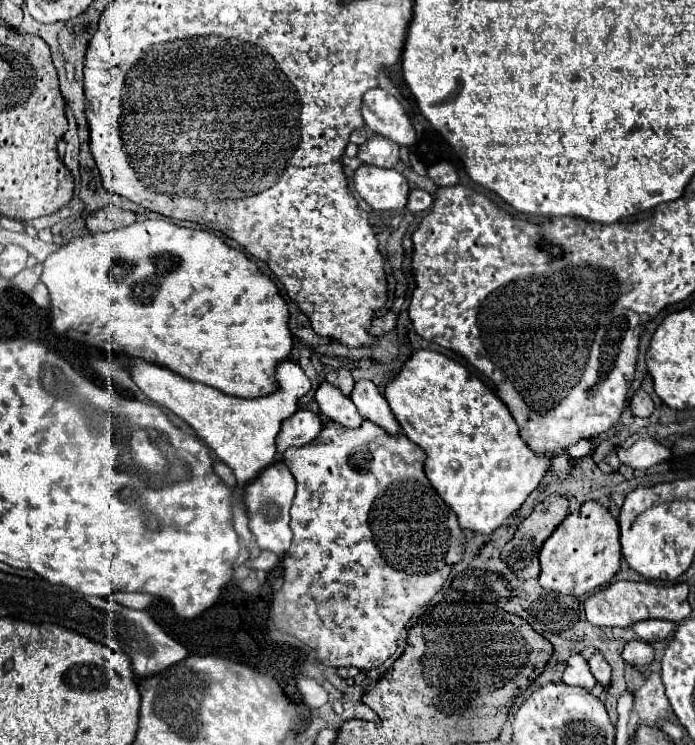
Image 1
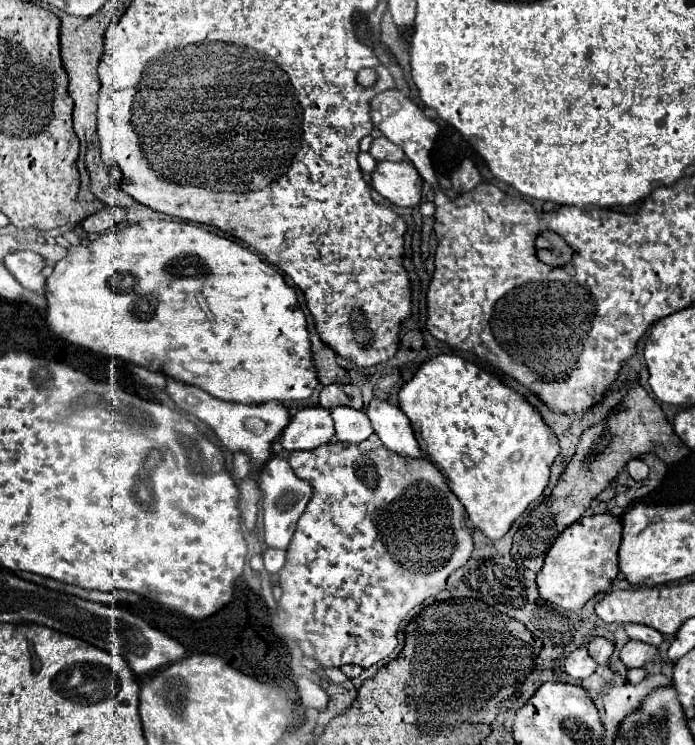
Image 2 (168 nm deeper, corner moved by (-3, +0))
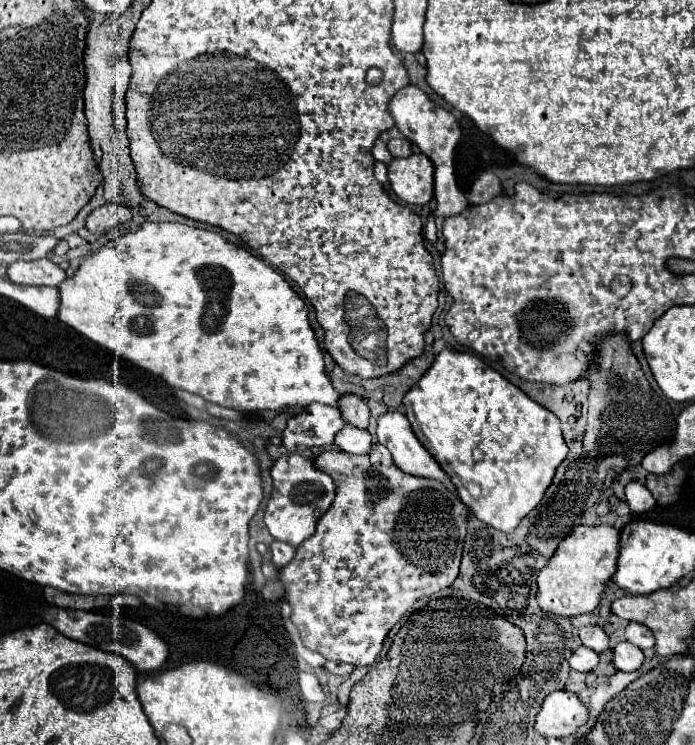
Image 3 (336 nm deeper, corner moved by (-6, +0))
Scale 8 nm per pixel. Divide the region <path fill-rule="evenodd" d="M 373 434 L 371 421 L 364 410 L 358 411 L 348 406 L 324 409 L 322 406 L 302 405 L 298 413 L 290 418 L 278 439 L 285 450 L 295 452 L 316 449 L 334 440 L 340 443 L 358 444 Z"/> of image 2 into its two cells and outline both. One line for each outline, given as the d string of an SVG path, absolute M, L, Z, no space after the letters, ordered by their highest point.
M302 405L280 435L282 447L290 452L316 449L334 441L335 426L330 410Z
M348 406L329 410L335 426L334 440L340 443L358 444L374 434L371 421L364 410L358 411Z

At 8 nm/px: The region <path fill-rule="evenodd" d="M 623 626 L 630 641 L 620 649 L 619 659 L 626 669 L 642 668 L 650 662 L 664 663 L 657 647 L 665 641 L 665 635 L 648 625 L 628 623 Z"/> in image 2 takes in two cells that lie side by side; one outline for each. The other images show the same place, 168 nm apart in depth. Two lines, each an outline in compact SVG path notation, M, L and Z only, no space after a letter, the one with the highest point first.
M628 623L623 624L623 626L630 640L642 641L642 643L647 643L652 647L659 647L665 641L665 635L648 627L648 625Z
M630 640L620 649L619 659L628 670L642 668L646 663L661 662L664 663L664 658L659 654L657 647L642 643L642 641Z

